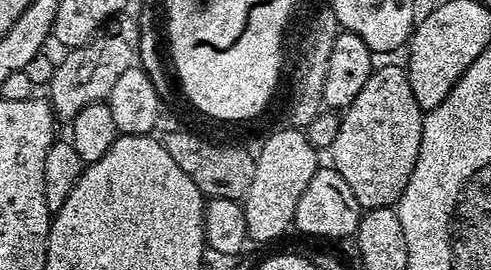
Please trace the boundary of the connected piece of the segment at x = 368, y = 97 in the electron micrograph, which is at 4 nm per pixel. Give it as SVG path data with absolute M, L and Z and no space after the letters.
M377 66L358 97L343 108L338 137L334 137L330 148L330 163L342 173L361 209L392 207L402 197L418 161L424 117L403 66Z

